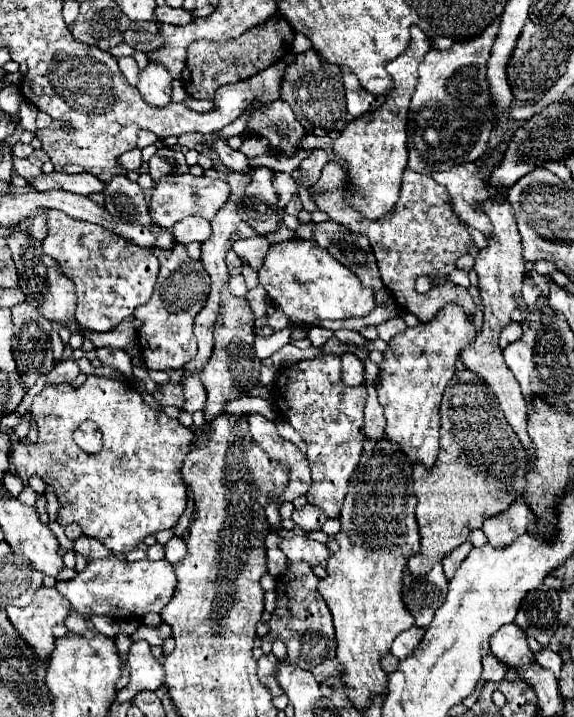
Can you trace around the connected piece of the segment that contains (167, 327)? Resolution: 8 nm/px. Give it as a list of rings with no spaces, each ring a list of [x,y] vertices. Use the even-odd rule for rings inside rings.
[[[175,243],[171,249],[153,249],[157,255],[161,269],[155,285],[155,293],[149,303],[135,309],[135,319],[141,321],[137,329],[139,349],[147,365],[147,351],[155,351],[153,359],[149,359],[149,367],[157,371],[179,369],[187,359],[195,357],[195,335],[193,335],[193,319],[203,309],[203,303],[209,295],[209,275],[201,261],[189,257],[183,243]]]

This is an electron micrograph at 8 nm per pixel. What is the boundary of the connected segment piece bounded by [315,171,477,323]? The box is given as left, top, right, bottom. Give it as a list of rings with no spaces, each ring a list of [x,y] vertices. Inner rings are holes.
[[[405,171],[401,195],[399,195],[399,201],[395,203],[395,211],[391,211],[391,215],[385,215],[383,219],[377,219],[377,221],[365,219],[357,211],[351,211],[351,207],[343,203],[343,191],[345,187],[333,193],[321,193],[315,197],[315,205],[321,211],[325,211],[333,221],[341,223],[345,229],[365,235],[369,239],[371,249],[377,257],[377,267],[385,283],[385,289],[389,291],[389,295],[401,309],[413,313],[419,321],[427,323],[435,319],[435,315],[445,305],[455,303],[465,311],[469,319],[475,317],[477,305],[473,297],[469,295],[465,287],[459,287],[453,281],[445,281],[445,283],[433,281],[427,293],[419,293],[415,289],[415,281],[421,275],[427,275],[433,279],[437,275],[449,275],[451,271],[455,271],[457,259],[461,255],[467,255],[469,247],[473,245],[473,237],[467,231],[467,225],[463,225],[463,221],[455,213],[453,203],[443,185],[435,183],[427,175],[415,175],[413,171]]]

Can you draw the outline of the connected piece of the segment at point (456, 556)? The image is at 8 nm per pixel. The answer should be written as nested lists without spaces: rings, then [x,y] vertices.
[[[465,543],[465,545],[461,545],[459,549],[455,549],[455,551],[451,551],[451,555],[447,555],[445,559],[443,559],[443,569],[445,569],[445,577],[447,579],[451,579],[453,575],[455,575],[455,569],[461,565],[461,561],[465,559],[465,555],[471,551],[471,543]]]

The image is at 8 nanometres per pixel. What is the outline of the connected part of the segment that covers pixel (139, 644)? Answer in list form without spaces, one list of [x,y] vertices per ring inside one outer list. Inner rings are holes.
[[[135,641],[131,645],[127,661],[129,661],[129,667],[131,667],[131,681],[119,693],[117,699],[121,699],[121,701],[133,699],[137,691],[143,691],[143,689],[151,689],[153,691],[153,689],[157,689],[163,683],[163,679],[165,679],[163,667],[153,657],[151,645],[147,641]]]

